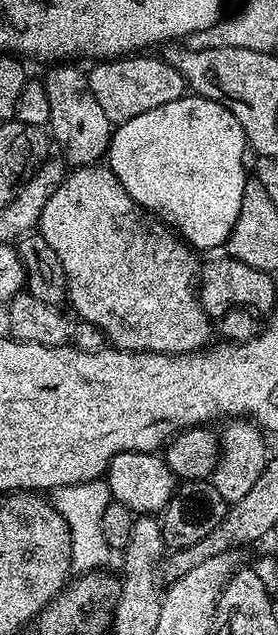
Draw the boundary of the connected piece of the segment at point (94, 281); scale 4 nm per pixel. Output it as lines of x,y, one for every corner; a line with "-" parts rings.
96,163
75,167
56,194
48,198
37,231
56,250
56,258
64,266
68,304
74,307
75,317
98,327
113,347
181,354
197,353
211,343
212,320
198,301
196,277
200,263
194,257
195,249
157,216
141,208
120,186
109,166

